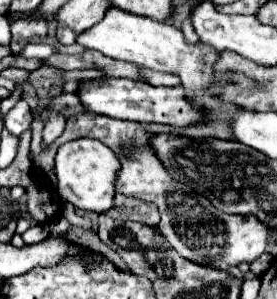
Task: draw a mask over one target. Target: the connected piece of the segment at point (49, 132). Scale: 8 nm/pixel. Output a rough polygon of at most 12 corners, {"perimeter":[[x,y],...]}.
{"perimeter":[[51,113],[43,143],[53,143],[65,129],[65,117]]}

